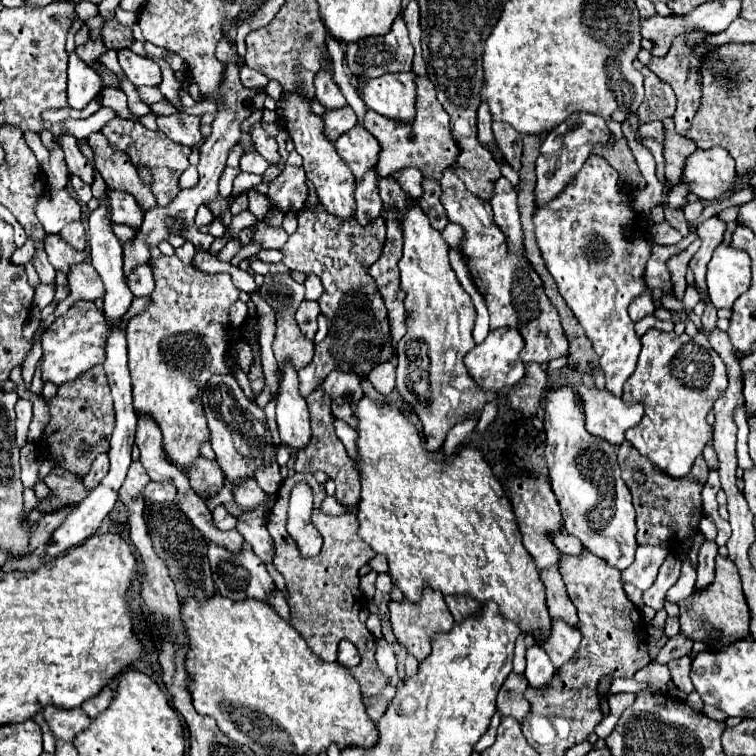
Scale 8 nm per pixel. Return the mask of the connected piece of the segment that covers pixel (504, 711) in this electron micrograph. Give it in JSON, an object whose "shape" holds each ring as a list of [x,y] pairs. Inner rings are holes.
{"shape":[[[512,672],[498,692],[498,712],[502,716],[512,716],[518,722],[522,722],[524,716],[528,714],[528,702],[524,700],[526,688],[528,682],[524,680],[524,676]]]}

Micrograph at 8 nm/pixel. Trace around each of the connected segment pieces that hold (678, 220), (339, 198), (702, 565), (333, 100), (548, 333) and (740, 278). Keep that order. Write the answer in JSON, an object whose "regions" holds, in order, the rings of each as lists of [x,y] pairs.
{"regions":[[[[662,202],[662,206],[664,206],[664,214],[666,214],[666,220],[682,234],[682,236],[688,236],[688,224],[686,224],[686,218],[684,218],[684,212],[682,212],[682,208],[676,208],[676,210],[672,210],[672,208],[668,208],[668,204],[666,202]]],[[[284,96],[284,100],[278,102],[280,110],[286,116],[286,130],[290,134],[290,138],[294,140],[294,148],[296,152],[302,156],[304,160],[304,172],[308,176],[308,180],[312,180],[312,184],[316,186],[316,194],[322,202],[322,206],[336,214],[342,216],[342,220],[348,220],[354,216],[356,204],[354,204],[354,176],[352,172],[348,172],[348,166],[344,164],[344,160],[340,160],[334,142],[324,138],[324,128],[322,128],[322,120],[320,116],[310,112],[310,100],[300,100],[300,96]]],[[[704,540],[700,550],[698,550],[698,580],[696,580],[696,588],[704,588],[708,586],[708,582],[712,580],[712,574],[714,574],[714,558],[718,554],[718,546],[716,542],[710,542],[710,540]]],[[[332,70],[320,72],[320,76],[316,76],[316,80],[314,80],[314,86],[316,86],[316,100],[326,110],[334,110],[334,108],[344,108],[346,106],[346,100],[342,96],[340,88],[332,80]]],[[[446,168],[442,178],[442,204],[446,208],[448,220],[452,224],[462,226],[464,238],[460,240],[460,254],[464,256],[466,268],[478,292],[484,296],[488,312],[490,312],[490,330],[500,326],[516,326],[526,346],[522,350],[524,362],[550,362],[568,352],[568,340],[560,326],[560,316],[556,308],[550,304],[544,294],[544,286],[540,276],[534,272],[532,264],[520,254],[508,250],[508,242],[504,232],[492,220],[492,208],[486,200],[474,196],[464,182],[456,176],[454,170]]],[[[720,244],[708,264],[708,294],[716,308],[732,308],[734,300],[750,288],[750,256],[744,250]]]]}

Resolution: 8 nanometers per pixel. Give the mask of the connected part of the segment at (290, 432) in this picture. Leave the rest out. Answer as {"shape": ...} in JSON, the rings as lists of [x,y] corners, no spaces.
{"shape":[[[288,362],[280,366],[280,392],[276,398],[276,420],[278,420],[282,444],[300,450],[312,438],[308,406],[298,392],[296,370]]]}

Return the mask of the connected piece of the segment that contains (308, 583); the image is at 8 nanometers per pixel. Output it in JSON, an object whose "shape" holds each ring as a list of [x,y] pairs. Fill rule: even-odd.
{"shape":[[[296,472],[292,478],[286,478],[282,482],[276,494],[276,504],[268,512],[268,532],[276,544],[274,568],[284,576],[284,582],[286,582],[286,592],[288,592],[286,602],[290,606],[292,628],[296,628],[304,636],[308,646],[326,662],[336,662],[336,644],[340,640],[350,640],[358,648],[362,658],[362,662],[356,668],[352,668],[350,674],[358,680],[362,696],[376,696],[382,688],[382,672],[374,660],[376,640],[372,634],[368,640],[368,630],[358,620],[358,612],[362,608],[362,590],[360,590],[358,570],[360,566],[370,562],[376,556],[376,552],[372,552],[372,548],[368,548],[368,544],[364,544],[364,540],[356,536],[356,528],[358,528],[356,506],[348,508],[348,512],[342,516],[328,516],[320,512],[320,504],[324,498],[326,498],[326,488],[316,482],[314,474]],[[300,480],[308,482],[314,488],[314,524],[324,536],[322,550],[314,558],[300,558],[294,540],[288,536],[284,528],[284,516],[288,510],[288,492]],[[290,570],[296,570],[296,572],[290,572]],[[300,596],[304,596],[304,600],[300,600]]]}

